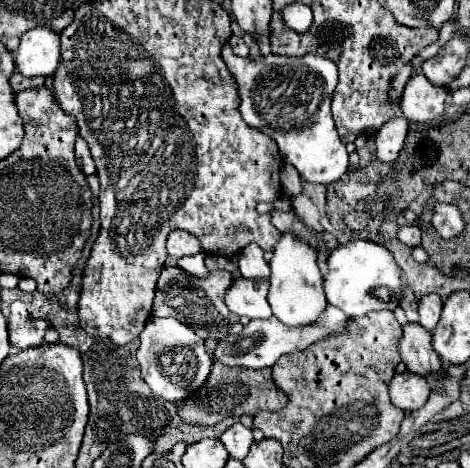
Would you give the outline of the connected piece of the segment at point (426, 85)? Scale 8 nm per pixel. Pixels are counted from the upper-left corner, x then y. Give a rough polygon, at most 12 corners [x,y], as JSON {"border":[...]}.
{"border":[[417,71],[403,89],[411,123],[443,115],[451,91]]}

